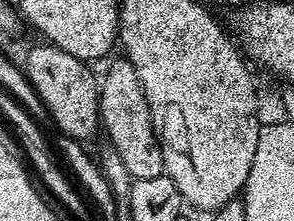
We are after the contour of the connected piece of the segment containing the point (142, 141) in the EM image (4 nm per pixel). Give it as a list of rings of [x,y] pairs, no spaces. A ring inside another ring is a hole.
[[[125,56],[113,61],[98,89],[99,114],[104,131],[109,132],[108,141],[121,156],[134,180],[164,175],[162,150],[154,132],[149,106],[135,68]]]

